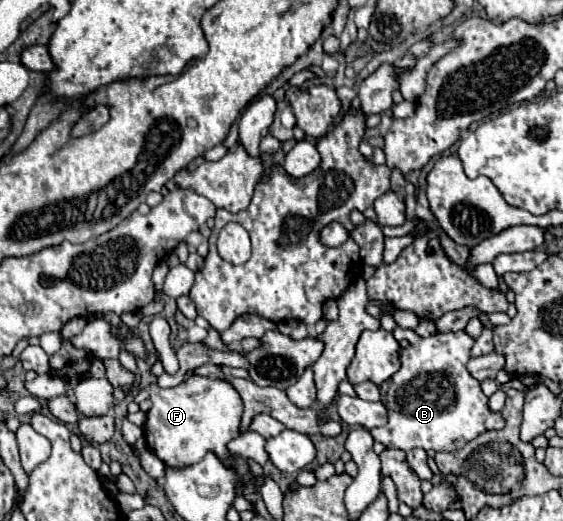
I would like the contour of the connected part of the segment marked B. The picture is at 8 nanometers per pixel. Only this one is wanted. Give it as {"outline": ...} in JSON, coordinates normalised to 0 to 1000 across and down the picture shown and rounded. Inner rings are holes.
{"outline":[[[709,626],[696,639],[703,653],[712,647],[723,653],[726,666],[712,674],[712,708],[677,739],[677,766],[687,781],[691,808],[659,827],[666,846],[677,846],[687,862],[712,866],[737,858],[755,866],[812,866],[833,843],[869,823],[897,820],[893,797],[872,789],[869,762],[858,758],[851,731],[829,712],[840,651],[826,635],[769,639],[758,651]]]}

